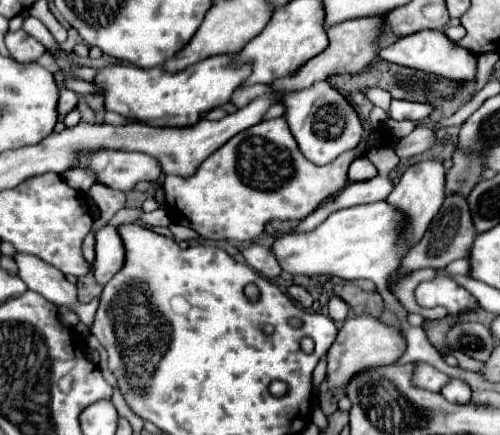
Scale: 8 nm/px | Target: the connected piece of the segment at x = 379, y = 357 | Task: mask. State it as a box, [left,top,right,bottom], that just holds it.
[328,314,406,388]

